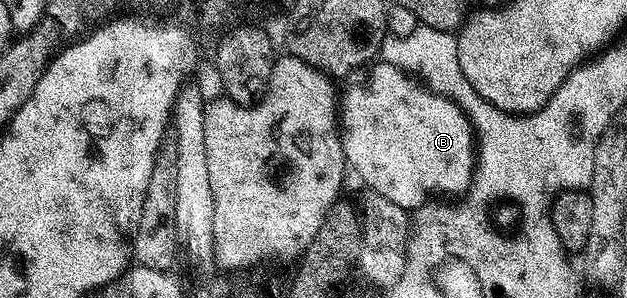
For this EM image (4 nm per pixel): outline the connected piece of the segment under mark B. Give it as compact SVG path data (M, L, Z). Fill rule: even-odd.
M382 61L372 62L366 69L346 76L345 83L347 88L344 91L342 88L341 98L337 103L337 123L341 128L343 157L346 166L350 170L352 167L359 174L366 190L381 193L381 197L389 197L393 205L418 209L430 200L427 198L431 191L441 187L463 189L470 184L473 162L477 157L473 132L467 115L452 99L427 90L408 72Z

